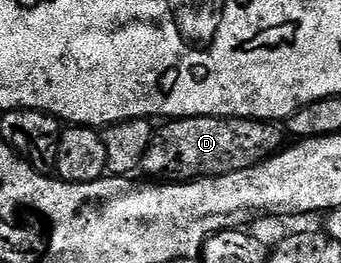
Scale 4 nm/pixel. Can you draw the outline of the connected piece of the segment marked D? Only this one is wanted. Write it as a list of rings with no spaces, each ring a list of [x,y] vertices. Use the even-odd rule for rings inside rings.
[[[174,118],[166,121],[162,130],[158,129],[153,135],[153,139],[149,142],[147,152],[143,156],[140,164],[142,171],[146,170],[148,177],[153,180],[164,180],[165,182],[192,182],[194,178],[214,178],[220,174],[227,172],[239,172],[243,168],[251,168],[255,164],[259,164],[263,160],[267,160],[278,150],[282,149],[281,134],[283,138],[283,130],[280,125],[272,122],[260,122],[257,118]]]

